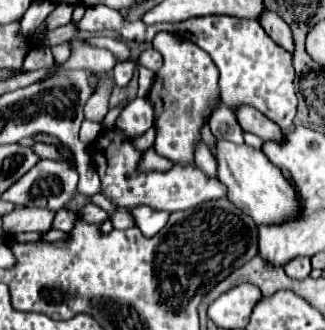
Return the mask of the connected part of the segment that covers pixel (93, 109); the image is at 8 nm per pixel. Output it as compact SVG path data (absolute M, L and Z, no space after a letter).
M98 90L96 96L90 96L84 104L84 118L90 122L102 122L108 112L108 98Z

